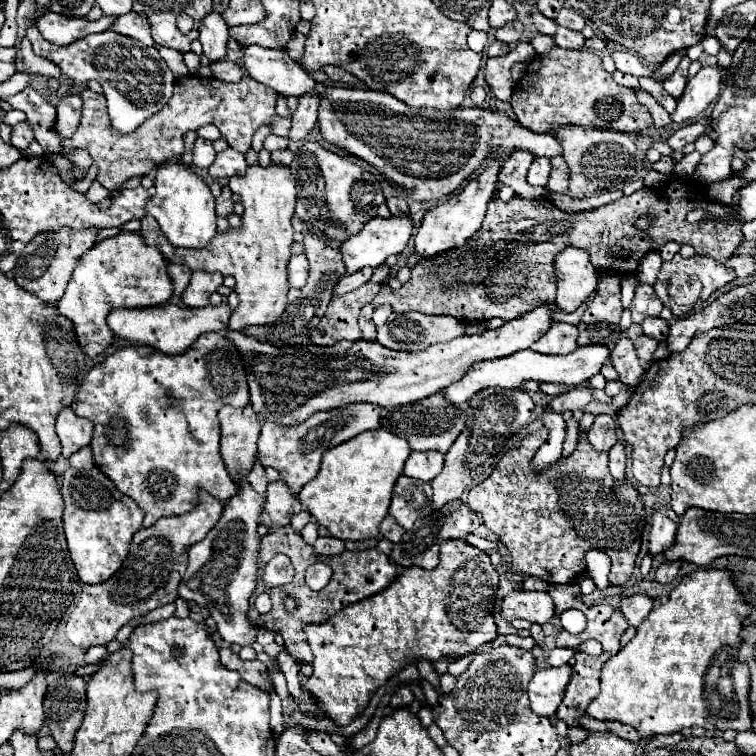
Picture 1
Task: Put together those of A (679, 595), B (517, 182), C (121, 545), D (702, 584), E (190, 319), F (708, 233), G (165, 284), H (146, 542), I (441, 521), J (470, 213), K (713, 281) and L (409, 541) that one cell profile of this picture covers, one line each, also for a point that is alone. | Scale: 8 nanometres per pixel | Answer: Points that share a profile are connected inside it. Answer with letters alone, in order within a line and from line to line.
A D
B
C
E
F
G
H
I L
J
K

